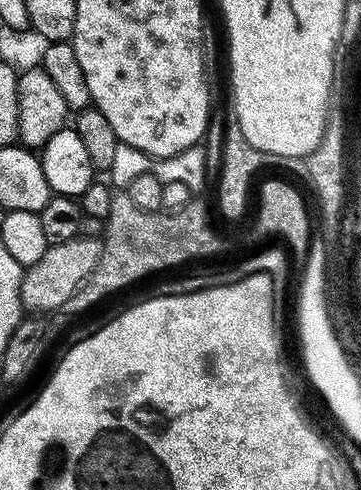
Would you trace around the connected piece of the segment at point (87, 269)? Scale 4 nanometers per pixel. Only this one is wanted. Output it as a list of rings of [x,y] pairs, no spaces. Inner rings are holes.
[[[83,236],[64,244],[49,246],[38,264],[27,267],[24,273],[24,278],[20,282],[21,307],[36,314],[63,309],[66,300],[79,290],[92,274],[103,250],[101,239]]]

